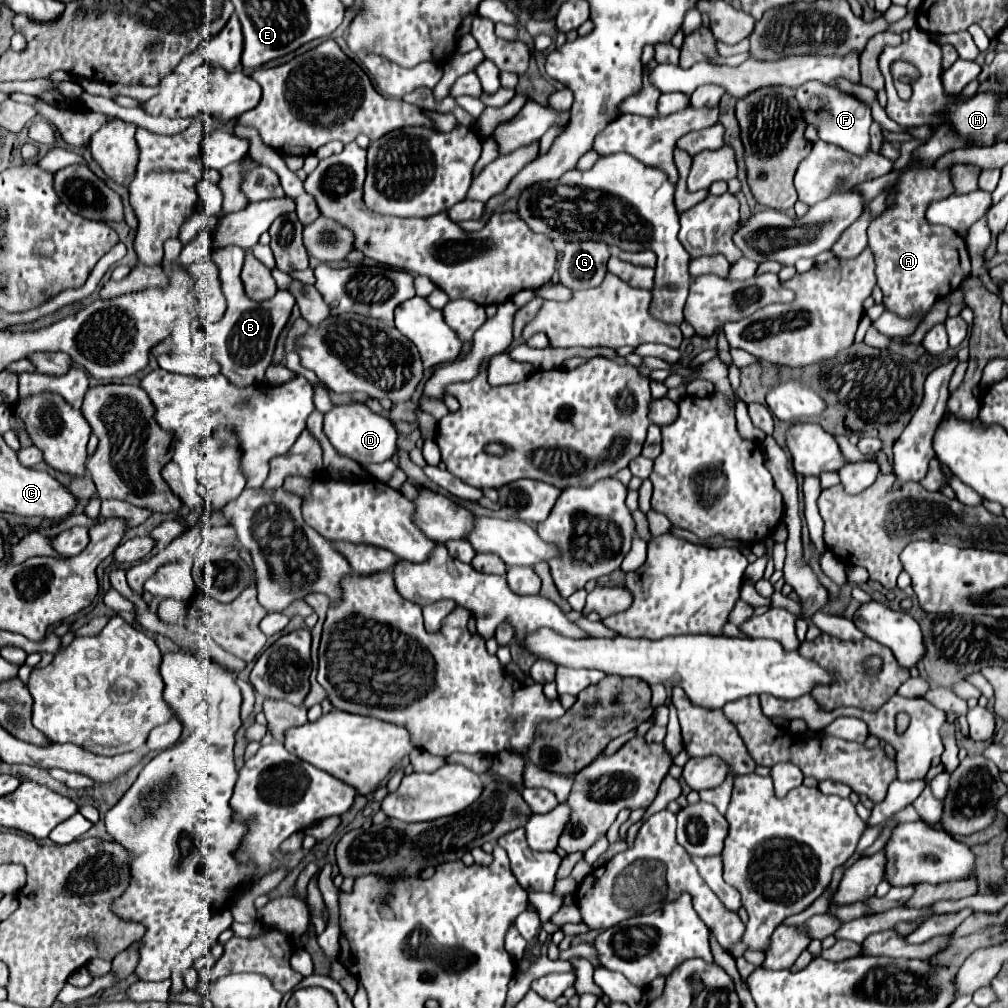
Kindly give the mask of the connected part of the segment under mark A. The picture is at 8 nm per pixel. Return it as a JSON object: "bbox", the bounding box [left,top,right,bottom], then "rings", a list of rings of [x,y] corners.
{"bbox":[868,168,970,318],"rings":[[[914,168],[902,174],[896,186],[896,202],[870,224],[868,244],[876,258],[876,278],[880,290],[884,292],[886,310],[906,318],[910,314],[930,310],[938,298],[954,292],[970,274],[970,256],[966,242],[954,230],[946,226],[932,226],[924,218],[930,202],[952,194],[948,170],[936,172],[934,168]]]}

